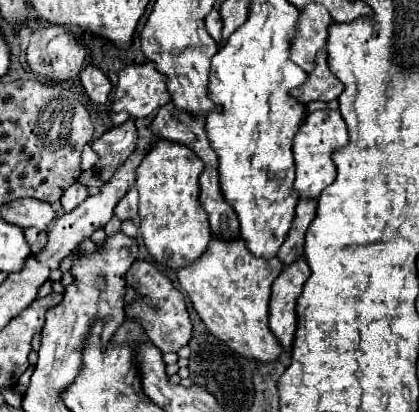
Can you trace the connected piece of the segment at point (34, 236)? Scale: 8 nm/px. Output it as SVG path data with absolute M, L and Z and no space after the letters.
M23 228L23 232L25 232L25 240L27 240L29 246L31 246L31 252L39 252L39 250L45 246L45 242L47 242L47 232L41 232L41 230L37 230L37 228Z

